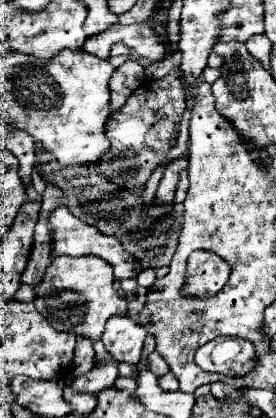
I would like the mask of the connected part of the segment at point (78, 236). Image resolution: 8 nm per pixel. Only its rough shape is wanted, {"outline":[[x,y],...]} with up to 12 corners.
{"outline":[[57,207],[53,255],[97,255],[117,281],[137,277],[135,255],[115,237]]}

